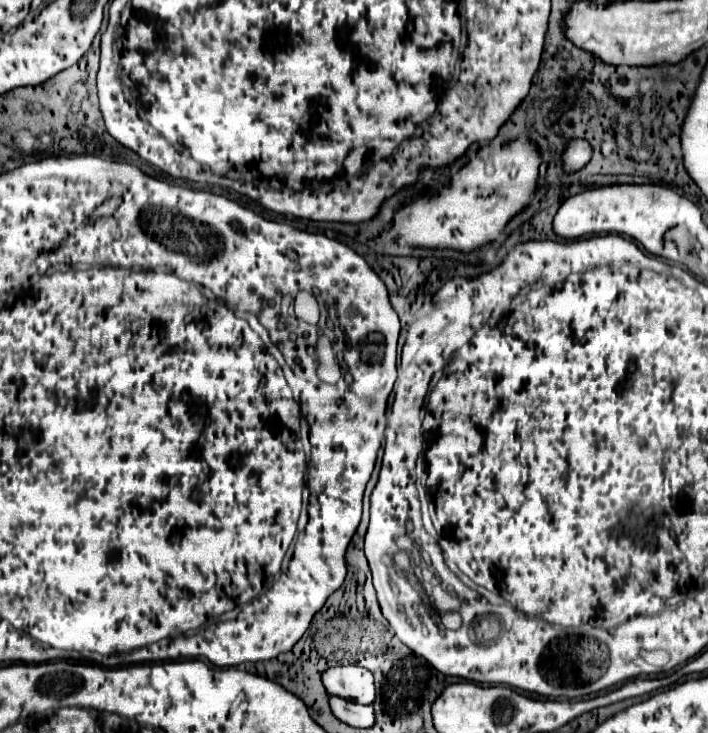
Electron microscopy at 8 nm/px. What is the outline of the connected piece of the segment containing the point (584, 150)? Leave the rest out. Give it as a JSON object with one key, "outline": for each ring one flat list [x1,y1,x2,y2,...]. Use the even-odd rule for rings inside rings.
{"outline":[[567,140,563,156,561,156,561,168,565,174,575,174,581,168,587,166,591,160,591,144,587,140]]}

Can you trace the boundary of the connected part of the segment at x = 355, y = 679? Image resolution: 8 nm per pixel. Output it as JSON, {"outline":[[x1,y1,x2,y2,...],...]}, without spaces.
{"outline":[[337,666,323,672,323,684,329,694,353,700,359,704,375,702,375,680,373,674,361,666]]}

